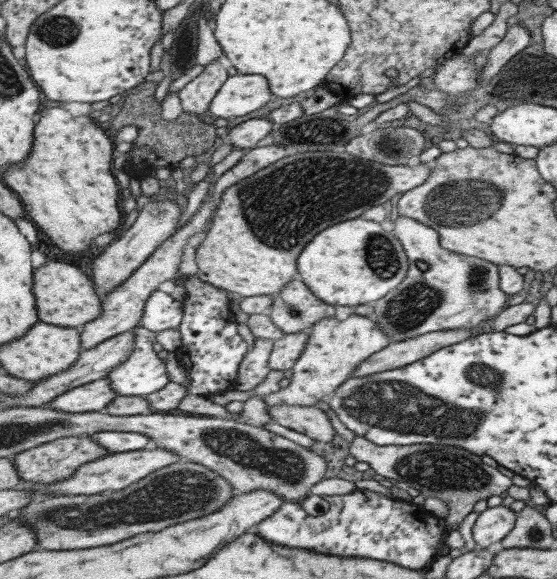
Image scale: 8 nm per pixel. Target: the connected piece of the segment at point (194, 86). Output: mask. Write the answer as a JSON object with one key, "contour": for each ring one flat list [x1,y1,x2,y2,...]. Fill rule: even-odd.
{"contour":[[217,60,205,65,201,73,178,92,181,111,194,117,207,113,209,102,227,79,227,71]]}

